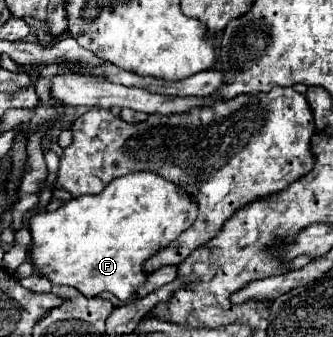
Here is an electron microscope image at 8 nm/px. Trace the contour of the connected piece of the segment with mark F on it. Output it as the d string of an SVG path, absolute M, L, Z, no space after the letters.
M129 173L109 183L99 195L81 195L57 211L33 215L29 221L31 265L53 285L75 287L85 297L109 291L125 303L147 279L143 263L187 231L195 217L197 205L175 183L155 173Z

